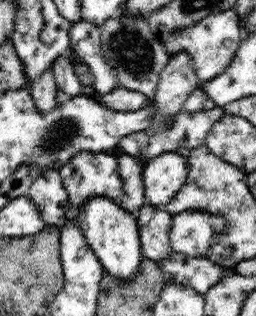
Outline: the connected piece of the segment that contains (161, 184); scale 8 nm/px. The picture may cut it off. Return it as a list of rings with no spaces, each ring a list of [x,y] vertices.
[[[163,153],[144,161],[142,177],[148,204],[156,207],[167,204],[186,183],[187,173],[186,161],[179,155]]]

